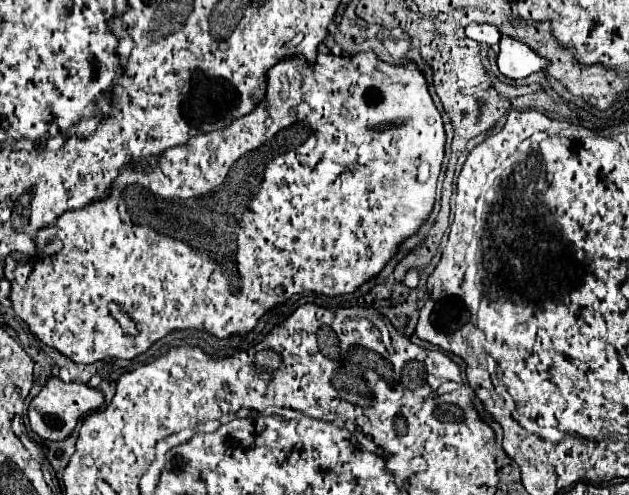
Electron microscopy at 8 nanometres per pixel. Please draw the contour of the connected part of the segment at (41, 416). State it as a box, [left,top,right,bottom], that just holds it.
[28,376,104,440]

